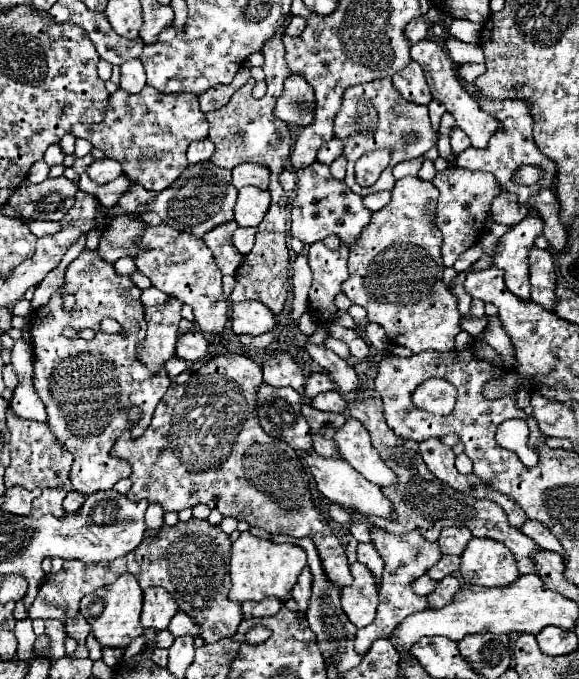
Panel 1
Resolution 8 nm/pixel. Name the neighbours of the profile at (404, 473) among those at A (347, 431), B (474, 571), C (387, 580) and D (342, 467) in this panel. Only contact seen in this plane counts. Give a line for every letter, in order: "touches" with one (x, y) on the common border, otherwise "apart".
A: touches (376, 451)
B: touches (503, 545)
C: touches (403, 533)
D: touches (390, 504)

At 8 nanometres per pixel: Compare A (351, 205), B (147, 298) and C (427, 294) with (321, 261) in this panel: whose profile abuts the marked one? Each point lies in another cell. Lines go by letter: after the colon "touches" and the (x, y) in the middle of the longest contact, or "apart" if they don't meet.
A: touches (314, 243)
B: apart
C: touches (347, 268)

